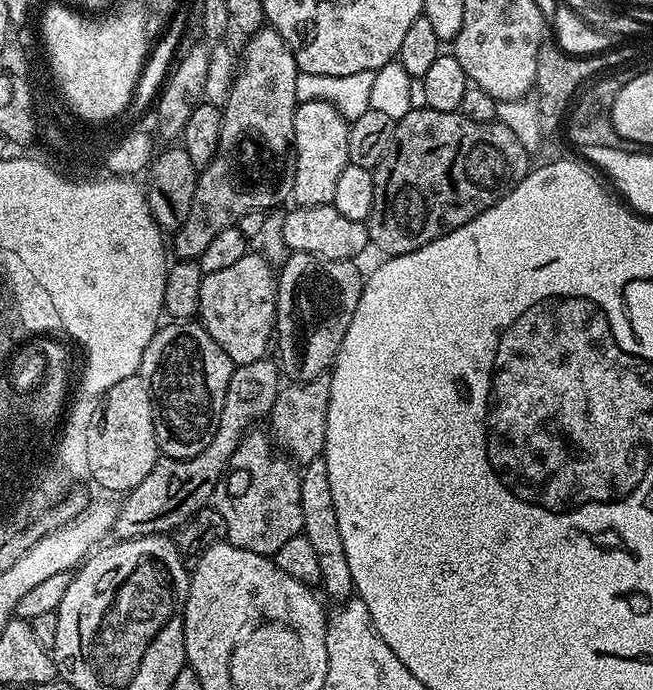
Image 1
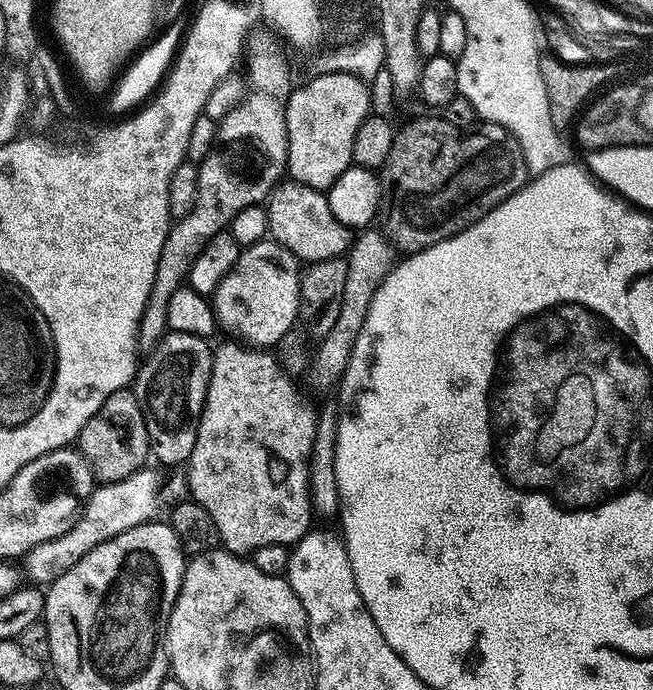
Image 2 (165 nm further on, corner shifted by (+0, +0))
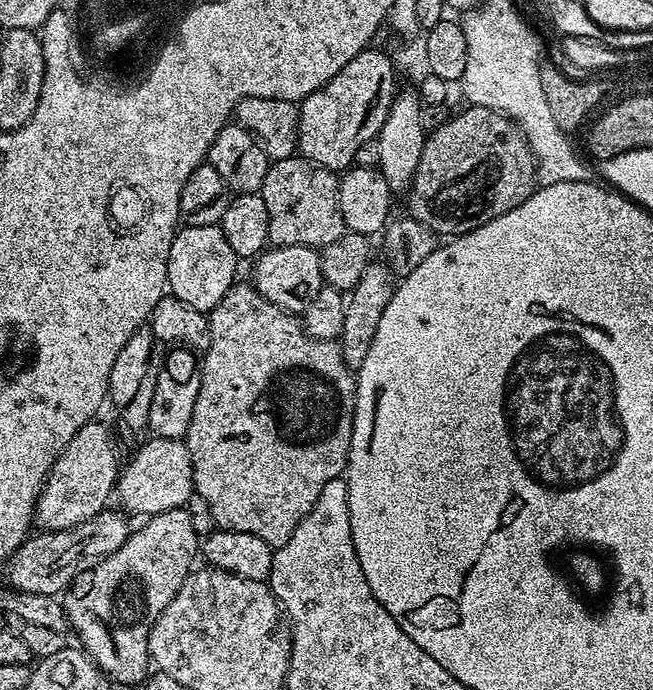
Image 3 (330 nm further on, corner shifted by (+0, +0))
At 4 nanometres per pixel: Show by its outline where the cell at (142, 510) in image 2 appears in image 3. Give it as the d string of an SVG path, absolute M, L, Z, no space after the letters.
M161 436L148 438L148 441L133 454L132 461L125 468L123 465L116 481L116 491L114 493L115 499L117 501L120 499L121 505L119 504L119 507L125 513L131 514L133 517L135 517L134 515L140 516L139 518L157 516L171 508L183 508L193 495L192 463L190 462L187 443L184 440L171 440Z

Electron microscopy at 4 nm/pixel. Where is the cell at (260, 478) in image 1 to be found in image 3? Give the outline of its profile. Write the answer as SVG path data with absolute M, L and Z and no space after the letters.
M249 283L234 284L222 301L218 302L218 306L210 311L209 322L210 346L202 356L198 402L194 402L194 418L190 418L186 437L192 463L192 487L195 495L206 498L206 506L210 506L210 514L214 514L217 529L254 534L254 538L262 538L262 542L266 542L275 550L290 542L290 534L294 534L294 530L298 530L298 522L302 522L302 518L306 518L306 514L314 510L314 502L318 502L318 494L322 494L326 482L339 480L345 475L356 409L356 378L343 361L339 343L328 338L314 339L305 331L303 323L295 315L284 312L268 299L262 298L260 292Z

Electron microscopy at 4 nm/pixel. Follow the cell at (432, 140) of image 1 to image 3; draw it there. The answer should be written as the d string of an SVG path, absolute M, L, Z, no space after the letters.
M465 107L465 112L449 115L438 130L427 133L427 140L413 176L408 198L407 215L422 222L440 238L455 238L473 232L478 226L514 210L536 191L536 160L519 126L509 116L489 108Z

